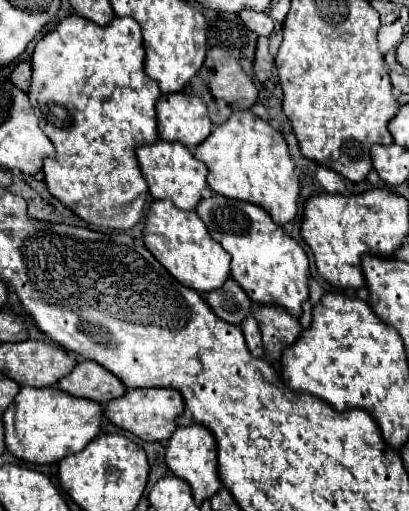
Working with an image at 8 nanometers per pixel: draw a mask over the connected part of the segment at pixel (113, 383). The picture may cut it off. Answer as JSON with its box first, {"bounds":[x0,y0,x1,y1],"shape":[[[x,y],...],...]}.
{"bounds":[57,361,125,403],"shape":[[[79,361],[75,369],[57,383],[59,389],[73,397],[107,403],[125,393],[125,385],[105,367],[93,361]]]}

